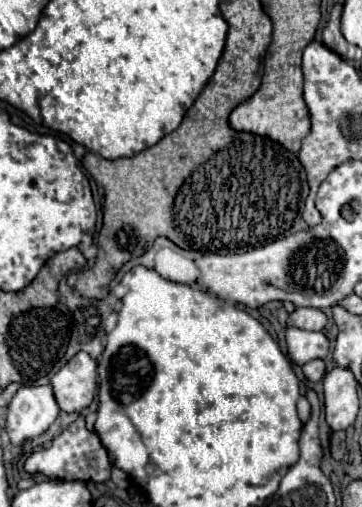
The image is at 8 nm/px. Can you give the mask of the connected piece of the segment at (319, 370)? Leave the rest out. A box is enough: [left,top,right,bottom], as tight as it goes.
[303,358,325,384]

